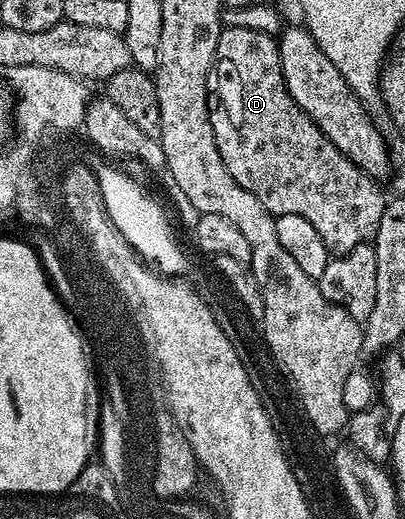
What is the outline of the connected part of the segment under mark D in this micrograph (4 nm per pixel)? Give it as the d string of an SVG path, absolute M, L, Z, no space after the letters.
M232 26L230 28L223 28L220 39L216 43L212 77L213 80L218 80L218 101L216 97L212 105L210 121L214 124L216 147L220 151L220 159L224 159L224 167L228 167L228 175L232 175L232 179L236 179L236 183L240 183L240 187L244 187L244 191L256 195L256 199L260 199L262 206L274 214L275 217L279 217L280 215L300 215L304 219L308 219L308 223L312 223L312 227L316 227L320 239L324 239L324 247L328 247L328 251L333 256L343 257L348 251L352 251L352 247L360 247L361 245L373 242L376 231L380 227L380 219L386 210L388 197L382 194L382 189L378 186L381 184L375 178L367 175L360 167L356 167L351 163L322 134L320 127L316 127L316 123L312 123L312 119L297 105L292 99L292 95L288 95L286 84L284 83L284 75L282 74L277 40L268 34L261 34L260 31L245 30L244 27Z

